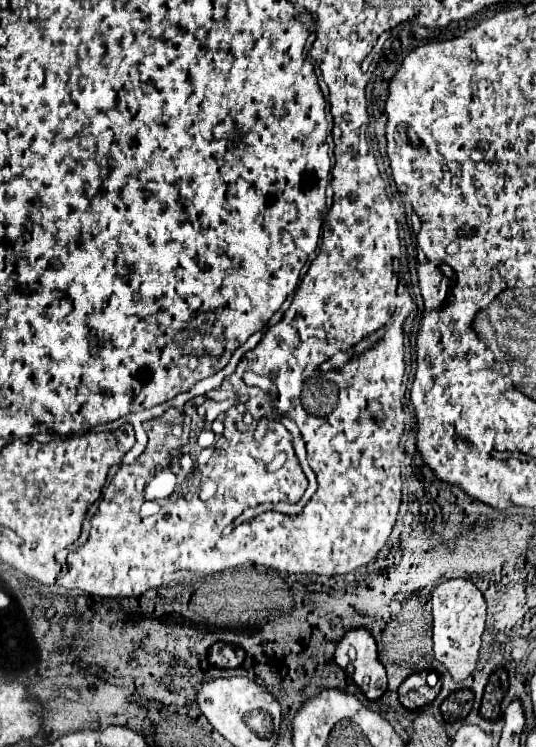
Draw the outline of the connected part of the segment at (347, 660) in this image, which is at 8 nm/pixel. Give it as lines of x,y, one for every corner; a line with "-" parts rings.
348,629
336,643
334,661
348,671
368,699
378,699
386,691
386,669
378,659
378,647
368,629

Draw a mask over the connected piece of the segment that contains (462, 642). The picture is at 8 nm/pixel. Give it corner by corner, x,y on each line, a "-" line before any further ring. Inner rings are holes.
448,579
432,591
432,639
434,657
448,667
456,681
468,677
480,659
482,635
486,631
486,621
490,613
490,595
480,593
480,589
470,579
-
487,605
487,612
486,612

